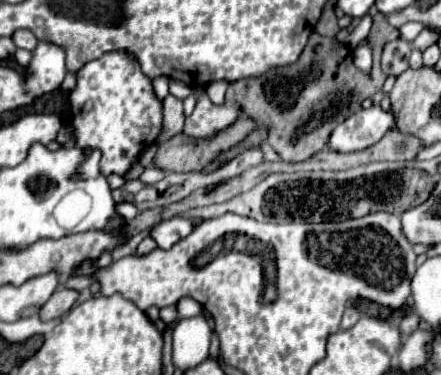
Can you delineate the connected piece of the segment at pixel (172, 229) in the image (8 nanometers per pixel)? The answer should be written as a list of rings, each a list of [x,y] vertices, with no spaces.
[[[172,217],[156,223],[150,231],[150,237],[158,243],[160,249],[170,249],[182,237],[186,237],[194,229],[194,223],[184,217]]]

